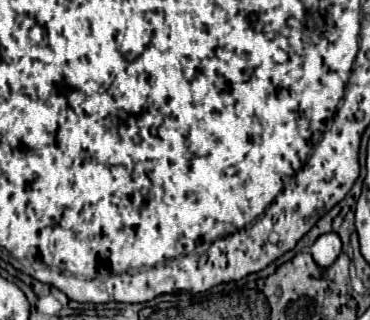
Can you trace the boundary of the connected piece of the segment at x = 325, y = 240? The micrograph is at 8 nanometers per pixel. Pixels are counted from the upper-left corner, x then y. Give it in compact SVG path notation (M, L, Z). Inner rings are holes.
M335 233L321 235L311 247L311 255L319 267L333 265L335 259L339 257L339 253L341 253L341 239Z

